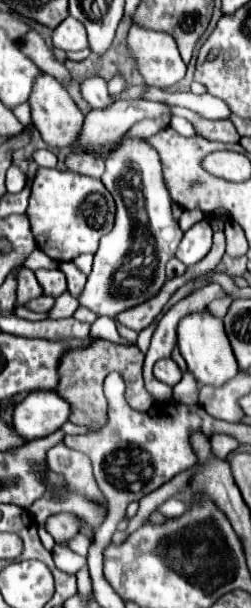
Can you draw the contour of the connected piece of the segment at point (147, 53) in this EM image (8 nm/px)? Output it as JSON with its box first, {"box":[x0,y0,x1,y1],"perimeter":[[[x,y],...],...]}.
{"box":[127,25,185,89],"perimeter":[[[133,25],[127,35],[127,49],[147,85],[165,89],[185,77],[185,63],[177,51],[175,39],[167,33]]]}

